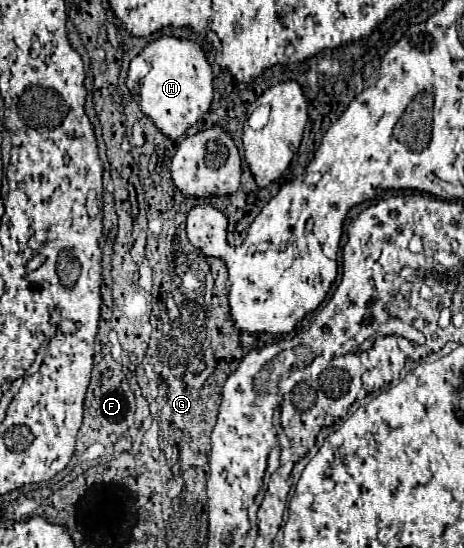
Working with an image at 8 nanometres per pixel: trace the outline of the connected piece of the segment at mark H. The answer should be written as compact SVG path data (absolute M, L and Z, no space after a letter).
M161 36L161 38L157 38L147 48L143 48L141 54L137 54L131 60L125 86L129 90L137 92L137 100L139 100L141 112L169 140L181 138L195 122L199 122L205 116L205 112L209 110L209 104L213 100L213 72L211 72L211 66L207 62L205 54L201 52L201 48L195 42L191 42L191 40L179 40L179 38L173 38L173 36Z

